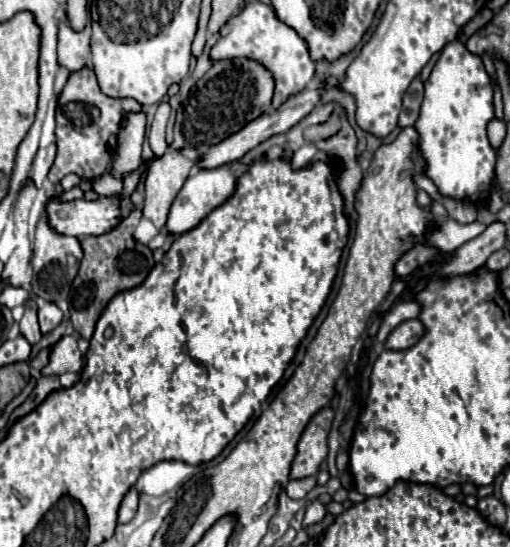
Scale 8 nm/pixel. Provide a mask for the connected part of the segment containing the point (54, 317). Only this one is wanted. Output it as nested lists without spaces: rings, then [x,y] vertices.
[[[37,301],[37,307],[39,307],[39,327],[41,327],[41,333],[47,335],[61,323],[63,313],[61,313],[61,309],[55,303],[47,303],[47,301]]]

